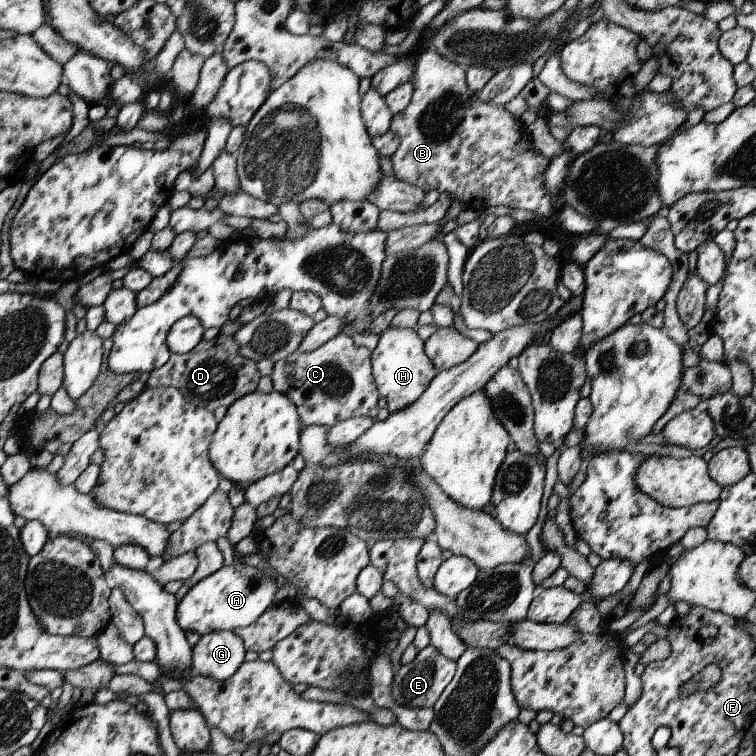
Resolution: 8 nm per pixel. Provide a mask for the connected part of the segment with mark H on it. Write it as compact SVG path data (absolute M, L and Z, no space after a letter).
M393 327L380 334L378 346L371 355L371 372L379 396L386 398L390 413L406 409L419 400L438 374L432 360L425 354L425 342L416 330Z

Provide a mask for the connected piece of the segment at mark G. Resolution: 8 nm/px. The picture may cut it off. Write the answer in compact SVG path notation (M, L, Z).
M232 631L202 636L192 650L192 671L219 682L229 680L240 669L247 653L243 641Z

